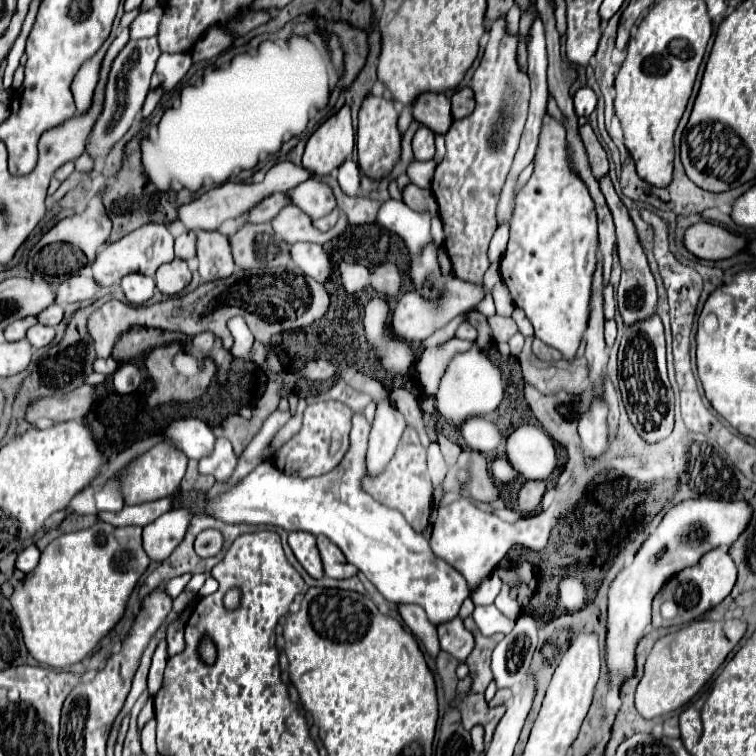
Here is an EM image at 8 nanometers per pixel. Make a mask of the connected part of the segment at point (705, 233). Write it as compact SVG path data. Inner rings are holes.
M698 222L686 232L686 248L704 260L724 260L738 252L744 252L750 244L748 238L730 234L722 226Z

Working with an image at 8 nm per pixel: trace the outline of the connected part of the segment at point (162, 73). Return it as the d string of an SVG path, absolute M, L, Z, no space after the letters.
M188 52L184 54L162 54L156 62L156 70L152 74L152 84L150 88L162 88L164 94L168 94L190 70L192 58Z

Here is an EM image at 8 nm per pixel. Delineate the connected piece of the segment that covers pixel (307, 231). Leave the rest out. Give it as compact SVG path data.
M288 204L282 208L282 212L278 212L278 216L272 220L272 228L278 234L278 238L282 238L288 244L294 242L316 242L316 244L324 244L328 240L332 240L336 236L334 230L330 232L320 232L312 226L312 220L296 206Z

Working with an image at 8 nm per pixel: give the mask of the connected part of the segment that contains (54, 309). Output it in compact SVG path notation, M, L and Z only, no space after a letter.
M52 304L42 314L38 314L38 320L46 326L58 326L62 318L64 318L64 308L60 304Z

